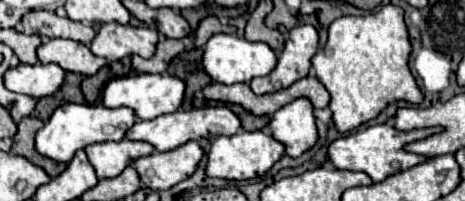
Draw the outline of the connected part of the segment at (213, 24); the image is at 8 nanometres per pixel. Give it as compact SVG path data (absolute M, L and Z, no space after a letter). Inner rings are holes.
M206 17L198 25L198 47L204 47L206 41L216 33L234 33L236 29L230 25L222 25L216 17Z

